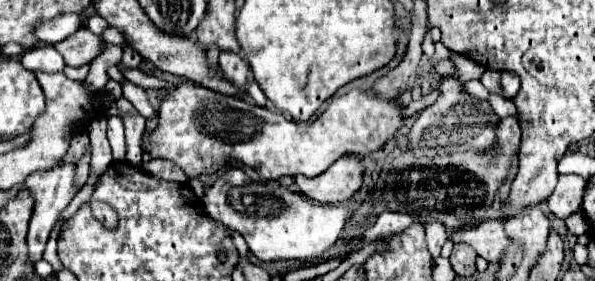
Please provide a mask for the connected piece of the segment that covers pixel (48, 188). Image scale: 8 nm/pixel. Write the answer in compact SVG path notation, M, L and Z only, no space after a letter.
M66 163L66 165L58 165L58 169L50 169L48 173L34 173L34 175L30 175L30 181L26 185L30 185L30 191L34 193L36 205L34 205L34 213L32 213L32 219L30 219L28 239L26 239L28 245L26 261L28 261L28 265L34 265L36 261L42 259L42 253L44 253L44 247L46 247L46 241L48 241L48 235L50 235L52 227L58 223L60 213L68 207L68 203L78 193L76 169L78 169L76 163Z

